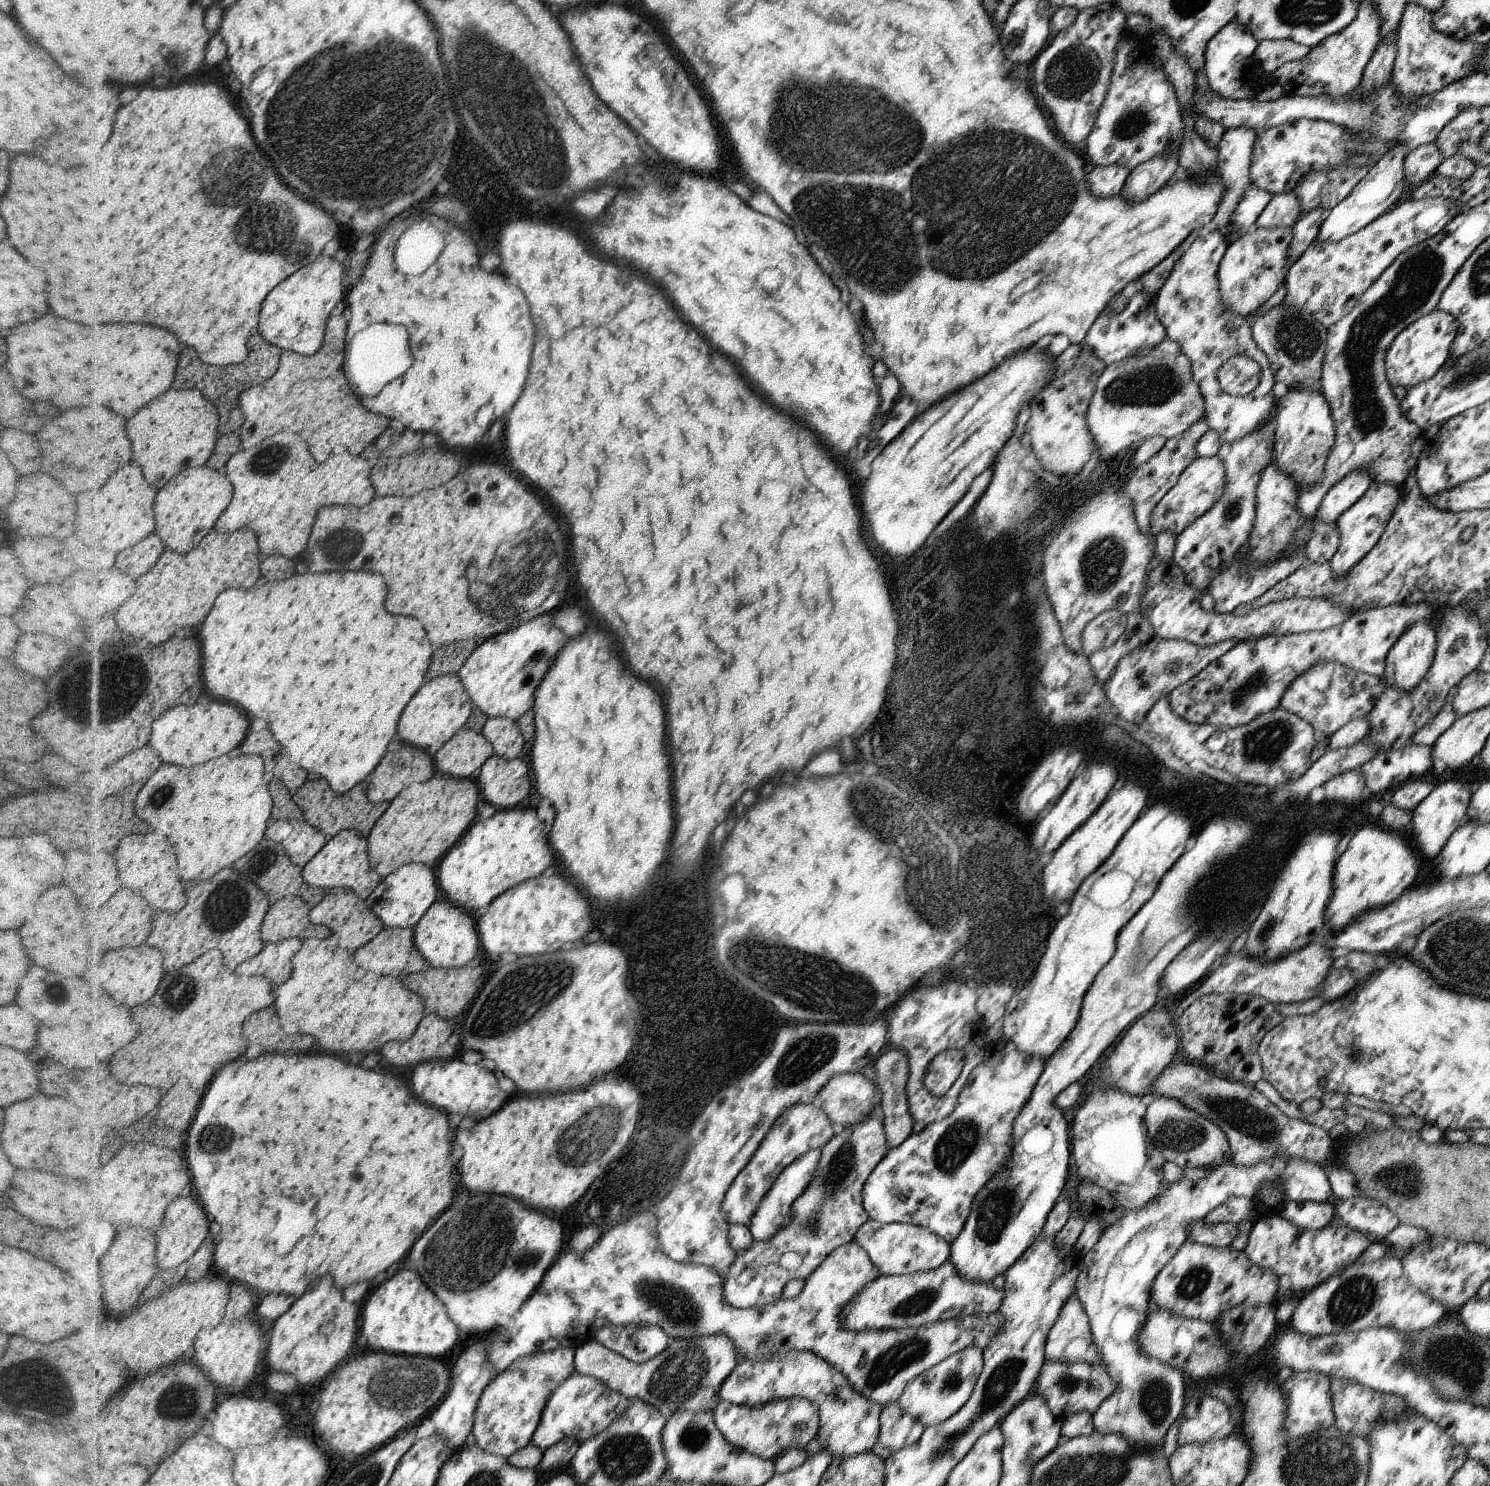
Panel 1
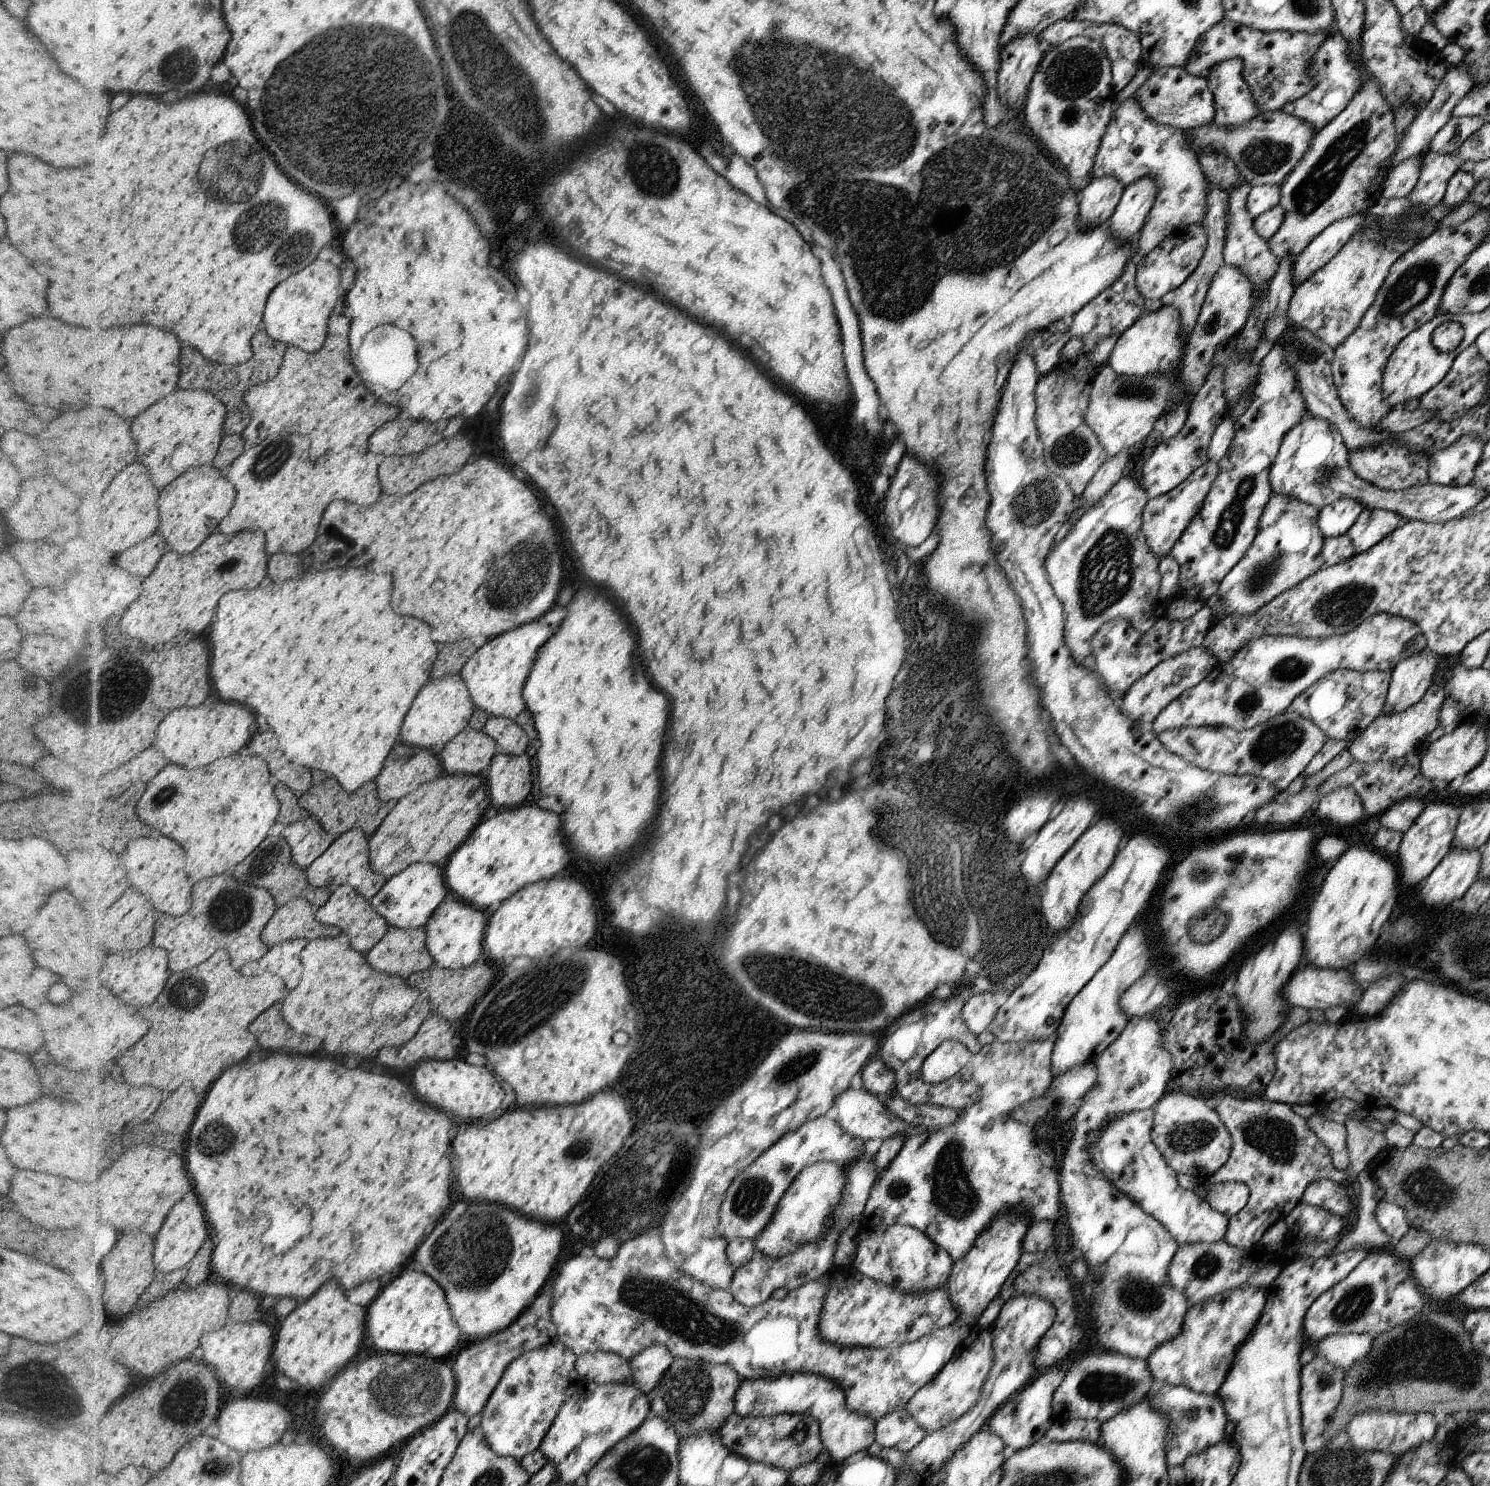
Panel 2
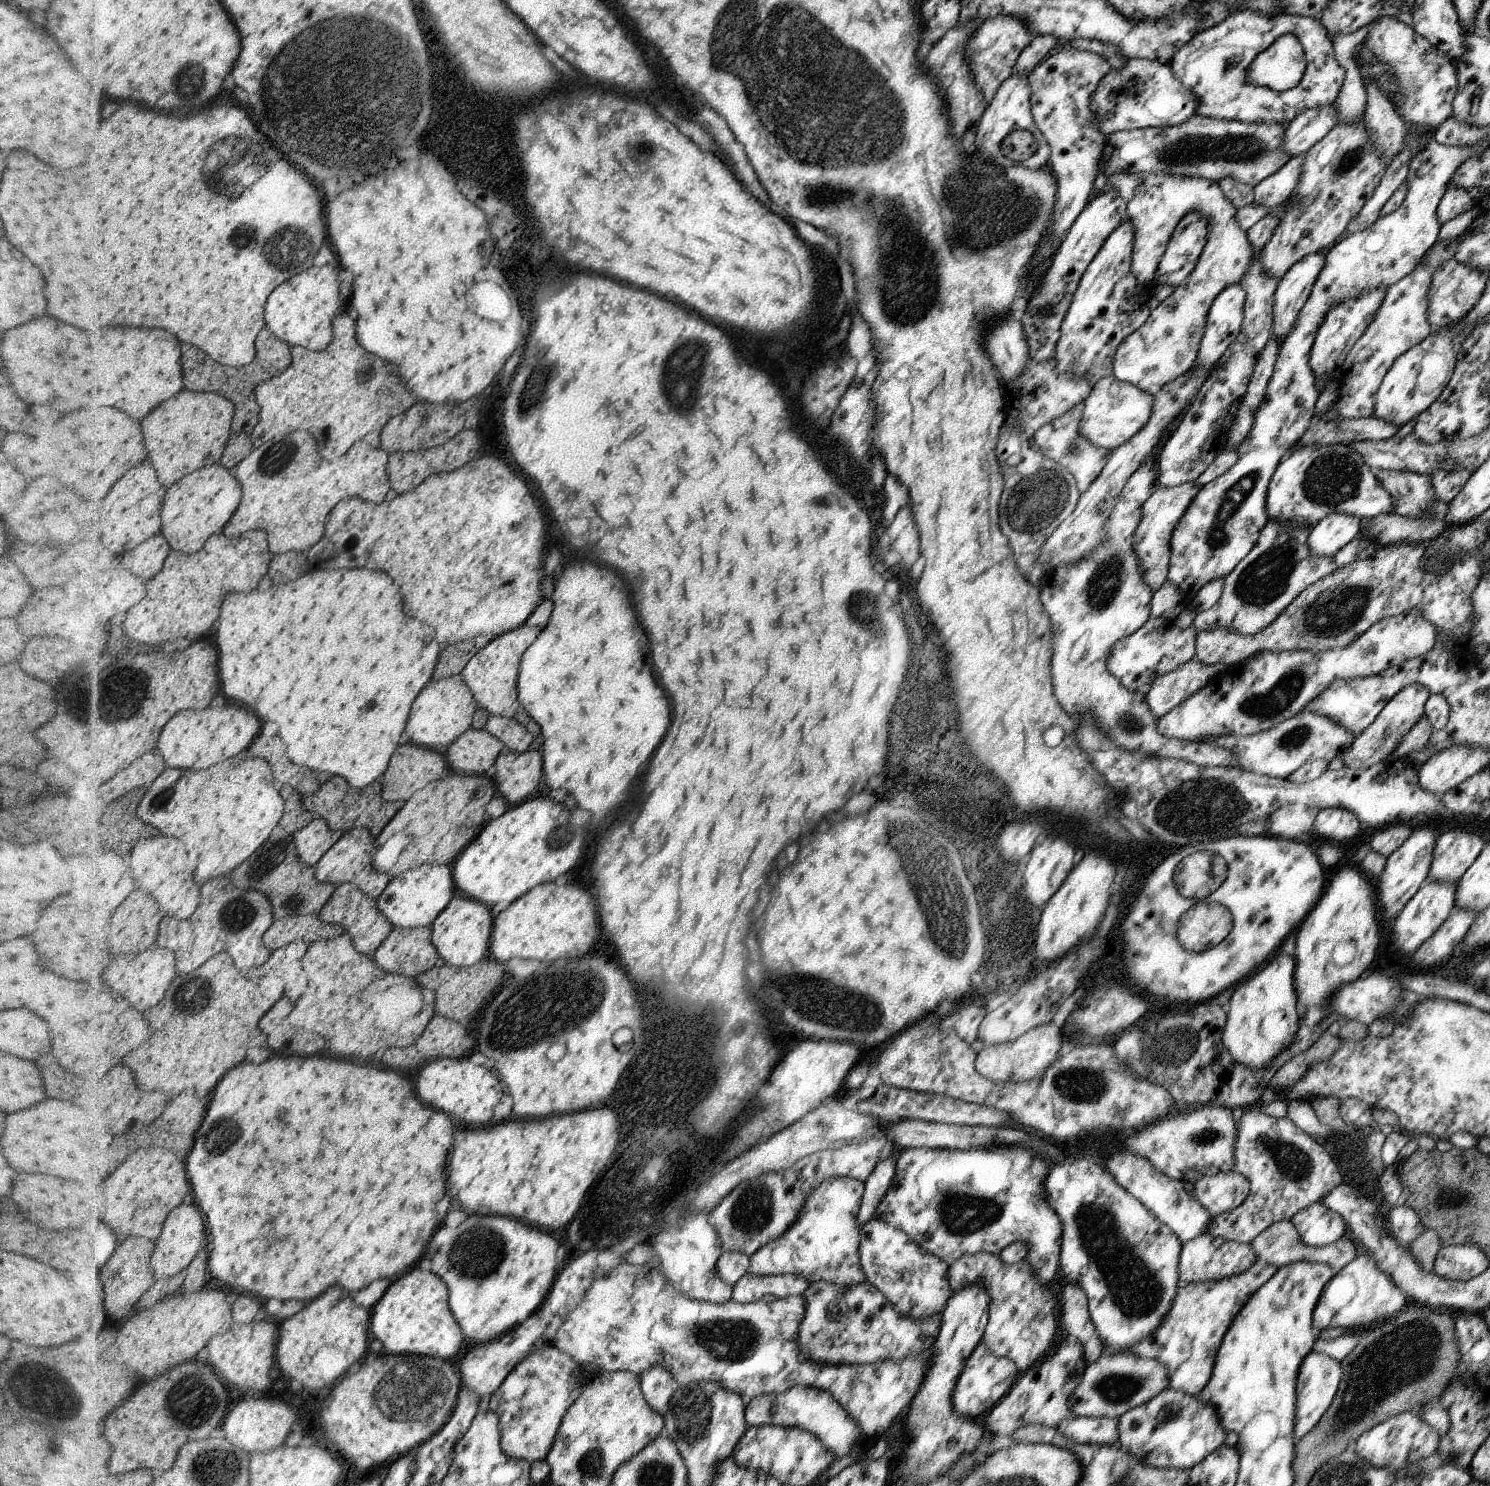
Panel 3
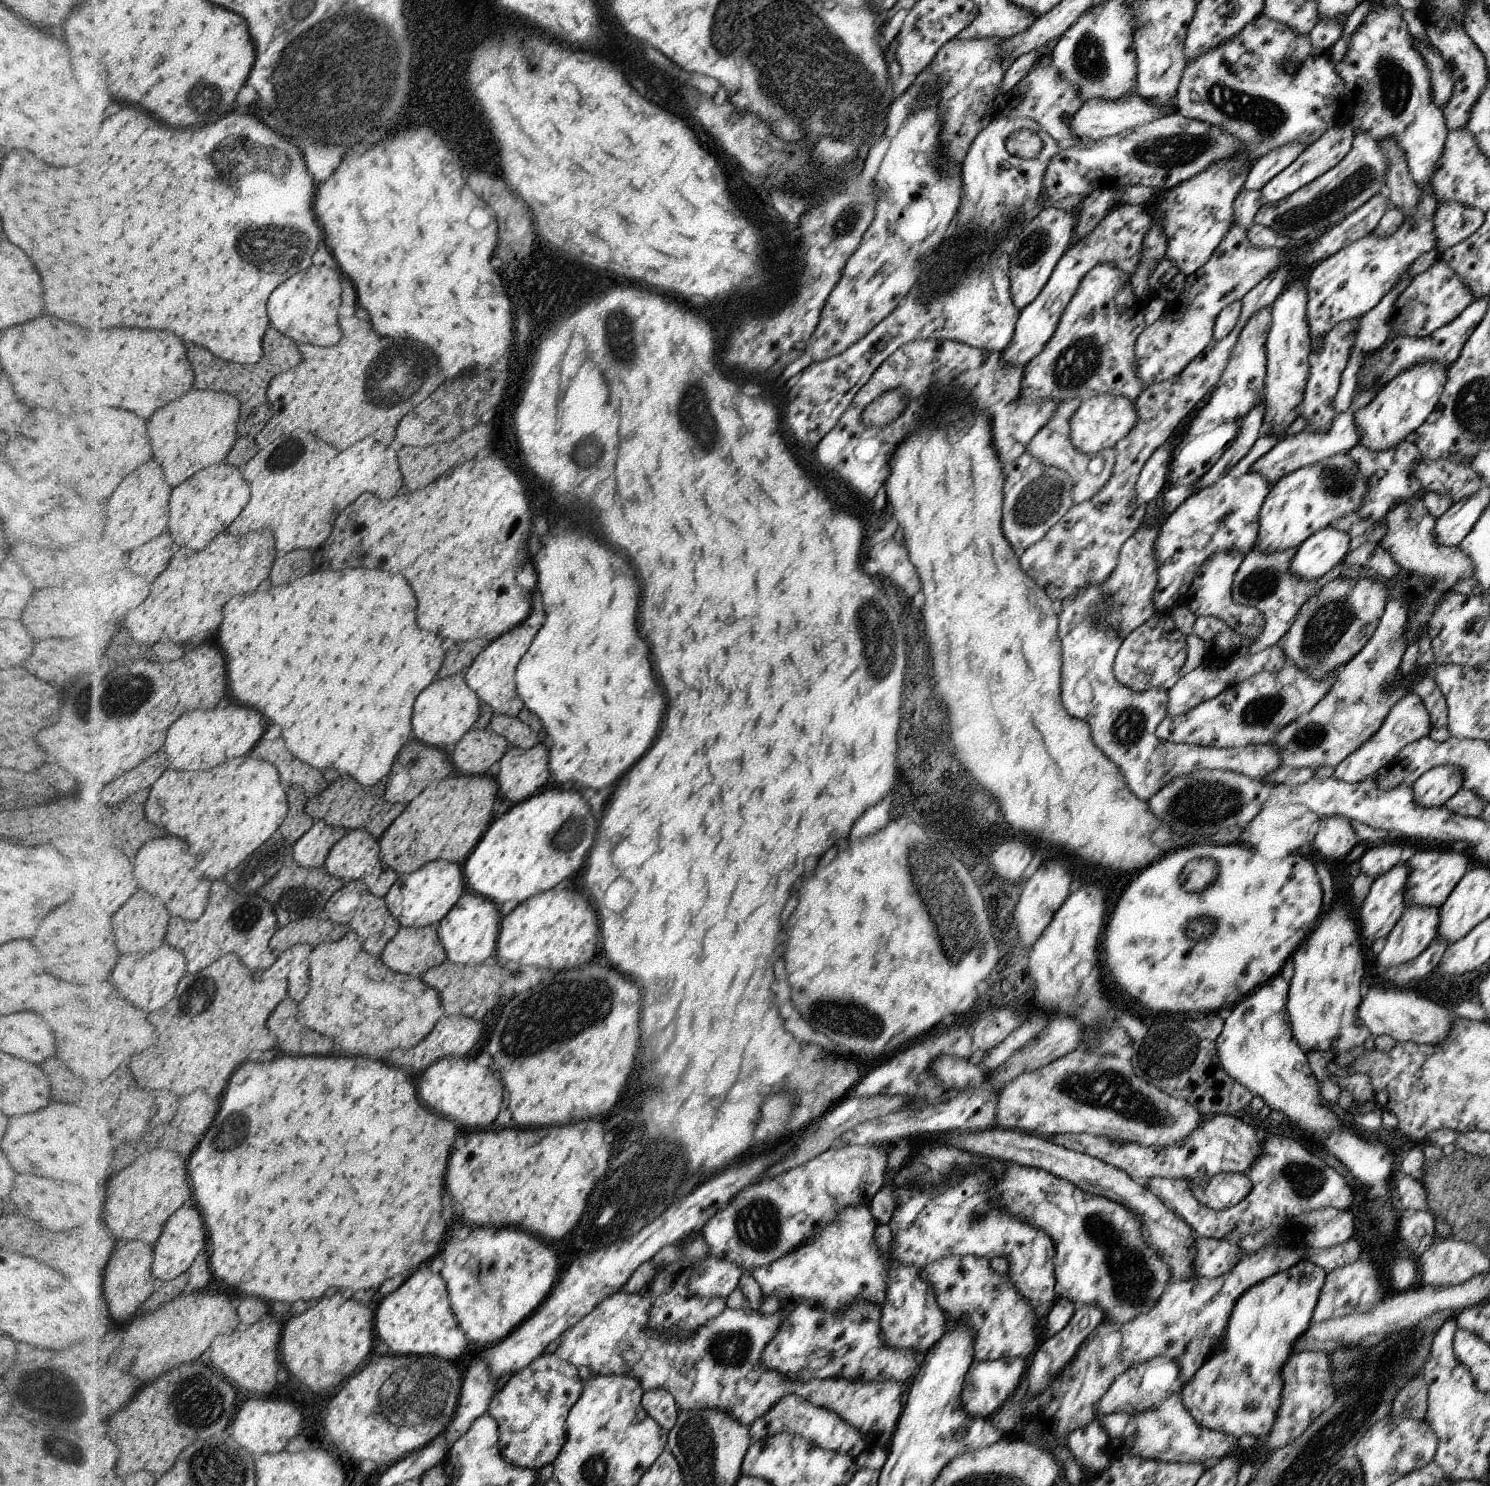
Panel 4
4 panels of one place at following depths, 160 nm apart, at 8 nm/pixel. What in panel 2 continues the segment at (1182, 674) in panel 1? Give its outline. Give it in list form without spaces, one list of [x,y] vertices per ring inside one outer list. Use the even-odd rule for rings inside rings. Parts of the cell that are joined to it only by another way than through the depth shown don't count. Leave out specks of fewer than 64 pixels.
[[[1205,647],[1191,648],[1176,653],[1172,658],[1160,661],[1146,676],[1139,678],[1122,696],[1120,709],[1134,722],[1138,721],[1144,731],[1153,730],[1153,720],[1184,691],[1199,685],[1218,664],[1217,658]]]

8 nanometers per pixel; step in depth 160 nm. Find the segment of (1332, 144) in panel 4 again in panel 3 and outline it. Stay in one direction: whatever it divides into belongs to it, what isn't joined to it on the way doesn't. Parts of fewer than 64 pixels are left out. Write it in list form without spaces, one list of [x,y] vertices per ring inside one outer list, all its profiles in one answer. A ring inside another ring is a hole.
[[[1303,155],[1293,156],[1273,175],[1261,180],[1253,187],[1254,202],[1275,209],[1288,201],[1299,185],[1304,160]]]

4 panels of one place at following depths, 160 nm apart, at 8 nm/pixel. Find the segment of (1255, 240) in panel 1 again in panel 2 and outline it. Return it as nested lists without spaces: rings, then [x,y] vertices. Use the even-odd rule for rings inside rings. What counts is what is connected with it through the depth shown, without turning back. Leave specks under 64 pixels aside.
[[[1223,264],[1216,276],[1212,279],[1205,301],[1201,306],[1197,318],[1197,324],[1188,336],[1185,346],[1184,364],[1181,366],[1181,384],[1185,385],[1188,395],[1186,403],[1180,403],[1173,408],[1169,414],[1166,414],[1166,430],[1162,434],[1162,440],[1172,438],[1186,422],[1189,404],[1195,395],[1195,392],[1206,382],[1208,373],[1214,367],[1212,362],[1217,351],[1218,345],[1228,339],[1234,339],[1242,330],[1242,327],[1248,320],[1251,308],[1258,302],[1264,300],[1266,293],[1255,293],[1252,283],[1244,276],[1240,269]]]

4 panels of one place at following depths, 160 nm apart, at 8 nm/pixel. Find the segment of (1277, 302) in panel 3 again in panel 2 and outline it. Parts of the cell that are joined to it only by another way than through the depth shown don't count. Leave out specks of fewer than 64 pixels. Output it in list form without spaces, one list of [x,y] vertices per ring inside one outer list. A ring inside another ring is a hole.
[[[1362,214],[1334,221],[1316,236],[1293,262],[1294,288],[1326,266],[1347,240],[1367,223],[1368,218],[1368,215]]]

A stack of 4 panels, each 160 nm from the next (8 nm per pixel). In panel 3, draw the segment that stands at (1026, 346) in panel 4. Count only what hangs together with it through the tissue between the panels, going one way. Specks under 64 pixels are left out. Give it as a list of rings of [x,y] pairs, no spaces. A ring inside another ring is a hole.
[[[1118,191],[1094,195],[1076,218],[1048,263],[1042,276],[1041,286],[1037,288],[1036,296],[1029,300],[1022,316],[1021,323],[1028,337],[1029,358],[1033,358],[1036,362],[1044,362],[1056,355],[1056,346],[1061,338],[1061,327],[1073,302],[1073,296],[1080,286],[1082,275],[1088,270],[1098,251],[1104,247],[1106,239],[1128,218],[1128,202]]]

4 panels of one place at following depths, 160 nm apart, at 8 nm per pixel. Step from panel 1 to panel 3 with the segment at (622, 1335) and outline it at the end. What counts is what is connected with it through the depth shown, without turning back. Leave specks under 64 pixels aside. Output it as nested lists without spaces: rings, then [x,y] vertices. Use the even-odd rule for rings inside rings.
[[[654,1365],[640,1375],[641,1389],[646,1402],[654,1412],[664,1414],[669,1408],[678,1383],[671,1372],[662,1365]]]

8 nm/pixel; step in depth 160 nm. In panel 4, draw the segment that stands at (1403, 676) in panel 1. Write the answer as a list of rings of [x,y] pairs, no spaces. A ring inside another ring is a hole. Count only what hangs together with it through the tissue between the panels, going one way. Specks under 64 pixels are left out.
[[[1410,692],[1390,709],[1383,725],[1376,734],[1373,734],[1365,743],[1362,743],[1360,748],[1357,748],[1333,768],[1332,778],[1345,783],[1356,784],[1370,775],[1377,774],[1382,766],[1394,765],[1397,754],[1407,744],[1426,738],[1431,730],[1429,714],[1423,705],[1422,699]]]

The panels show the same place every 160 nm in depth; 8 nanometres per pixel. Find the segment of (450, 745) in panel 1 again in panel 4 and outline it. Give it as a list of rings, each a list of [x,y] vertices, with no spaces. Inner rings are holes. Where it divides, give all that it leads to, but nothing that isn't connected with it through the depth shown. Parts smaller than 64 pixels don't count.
[[[489,728],[468,732],[451,751],[457,774],[486,775],[488,768],[498,762],[508,748],[506,737]]]

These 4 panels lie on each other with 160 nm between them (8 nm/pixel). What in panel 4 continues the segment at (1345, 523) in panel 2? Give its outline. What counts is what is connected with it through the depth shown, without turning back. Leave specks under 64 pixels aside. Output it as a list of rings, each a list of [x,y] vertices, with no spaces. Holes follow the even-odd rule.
[[[1328,526],[1309,536],[1294,553],[1289,571],[1300,580],[1321,579],[1349,552],[1348,533]]]

